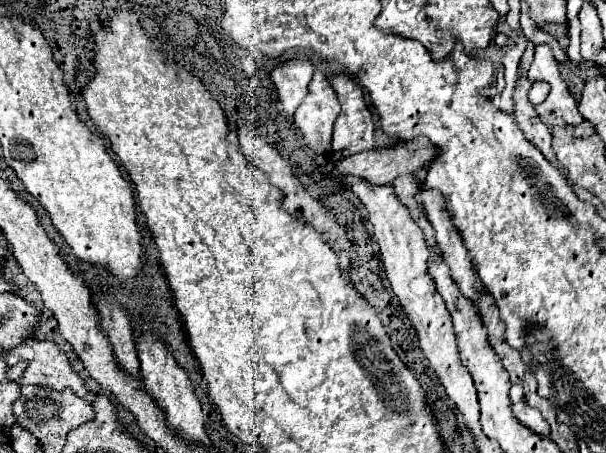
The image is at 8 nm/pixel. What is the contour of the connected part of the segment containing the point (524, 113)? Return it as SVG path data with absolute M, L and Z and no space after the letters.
M529 41L518 66L516 87L514 88L514 94L512 94L512 100L514 100L512 118L518 124L518 128L524 132L524 136L544 154L544 158L550 160L556 168L560 168L565 173L564 168L559 164L557 158L554 158L554 152L550 148L550 140L552 140L550 128L546 124L542 124L534 106L528 102L530 83L527 74L533 60L534 49L535 44Z

